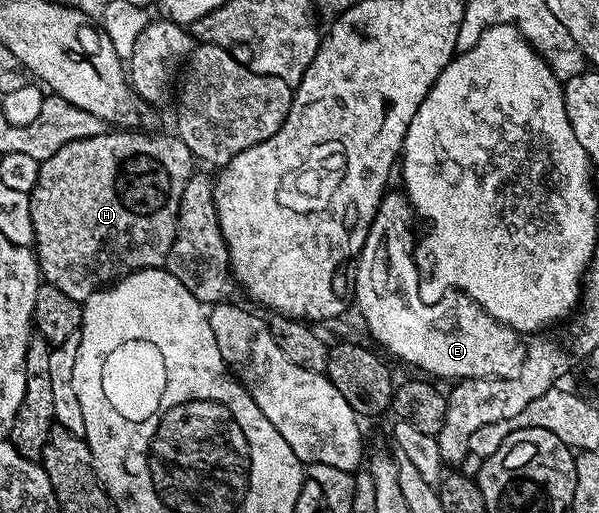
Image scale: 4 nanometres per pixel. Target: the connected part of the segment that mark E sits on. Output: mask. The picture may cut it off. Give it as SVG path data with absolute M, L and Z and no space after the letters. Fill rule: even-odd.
M386 193L367 232L361 257L355 263L355 306L361 309L370 336L382 351L390 350L395 357L418 366L425 373L422 375L434 379L515 377L523 368L527 349L522 335L496 322L466 294L450 293L449 302L437 302L434 306L421 299L419 271L413 259L413 222L413 208L404 193Z

